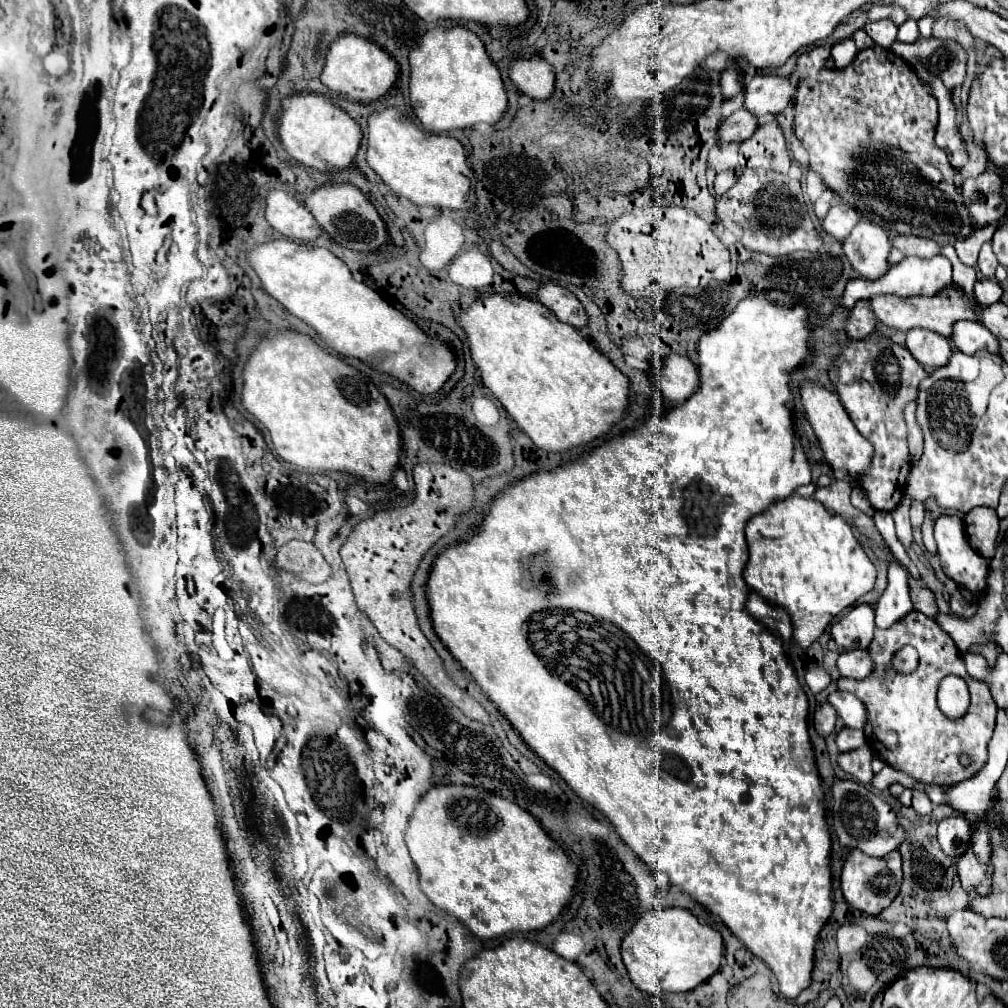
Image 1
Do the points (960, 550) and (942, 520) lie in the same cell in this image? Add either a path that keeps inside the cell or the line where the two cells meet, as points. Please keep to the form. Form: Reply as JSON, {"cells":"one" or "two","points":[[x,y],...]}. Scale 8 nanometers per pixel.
{"cells":"one","points":[[954,535]]}

